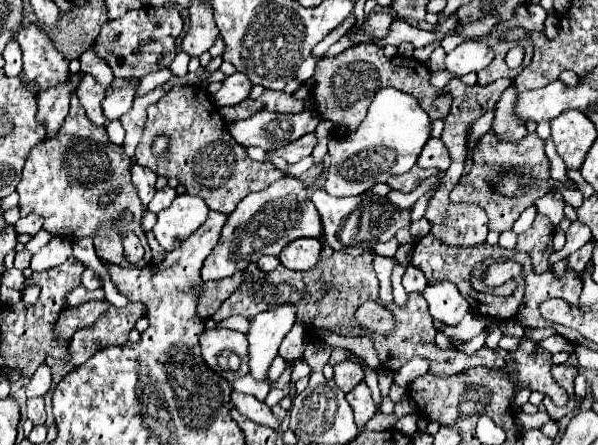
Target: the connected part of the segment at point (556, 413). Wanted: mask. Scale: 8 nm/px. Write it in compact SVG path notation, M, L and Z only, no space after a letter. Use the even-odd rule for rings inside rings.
M545 396L545 398L543 398L543 406L545 406L545 410L547 410L547 414L549 414L549 418L551 418L551 420L561 420L563 416L573 414L573 412L577 410L577 408L575 408L577 404L573 402L573 398L571 398L571 404L567 404L567 406L561 406L561 408L559 408L559 406L555 406L555 404L553 404L553 400L551 400L549 396Z

